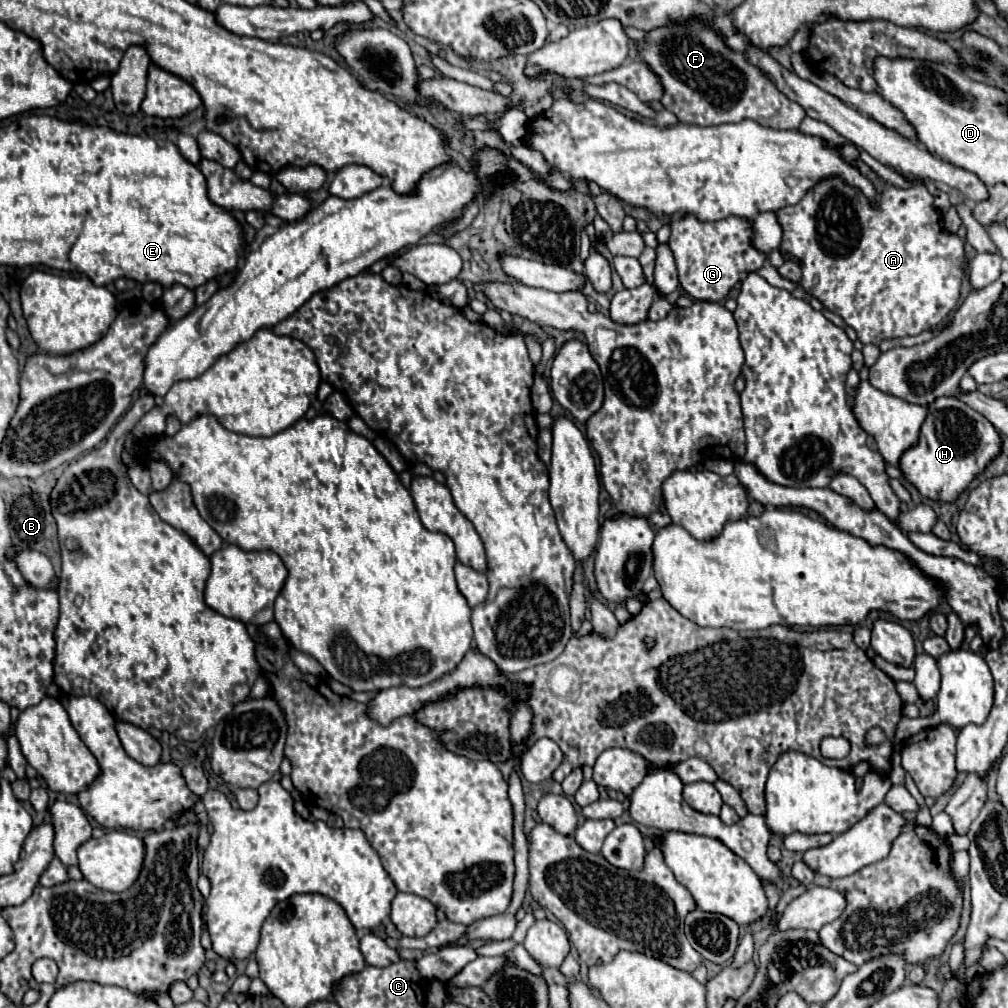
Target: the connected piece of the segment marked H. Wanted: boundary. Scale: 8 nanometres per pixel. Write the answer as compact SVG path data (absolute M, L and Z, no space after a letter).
M955 396L939 398L929 404L919 438L921 442L901 454L899 470L921 496L941 502L953 502L969 482L985 470L987 462L1001 452L1001 438L993 424Z

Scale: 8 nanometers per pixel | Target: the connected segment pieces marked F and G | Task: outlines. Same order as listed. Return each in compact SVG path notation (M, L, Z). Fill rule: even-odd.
M691 18L685 22L669 22L665 26L653 28L645 32L645 40L637 44L637 52L649 66L649 70L659 76L659 82L665 90L661 104L683 124L713 126L749 118L761 126L769 126L775 130L795 130L805 118L805 110L801 104L789 100L783 92L779 92L773 80L769 80L755 64L751 64L743 52L735 52L725 44L725 38L713 28L711 18Z
M675 216L671 220L669 248L673 252L679 284L695 300L719 302L729 290L743 280L747 272L763 266L765 254L751 246L751 224L745 218L725 218L719 222L701 222L695 216Z

